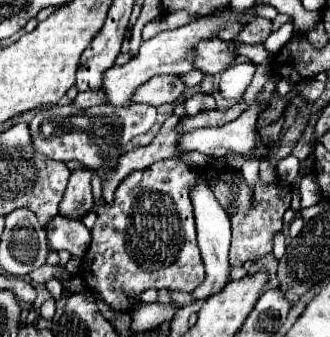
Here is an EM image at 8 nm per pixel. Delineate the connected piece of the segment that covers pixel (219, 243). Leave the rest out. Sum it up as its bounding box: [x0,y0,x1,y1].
[191,180,231,300]

